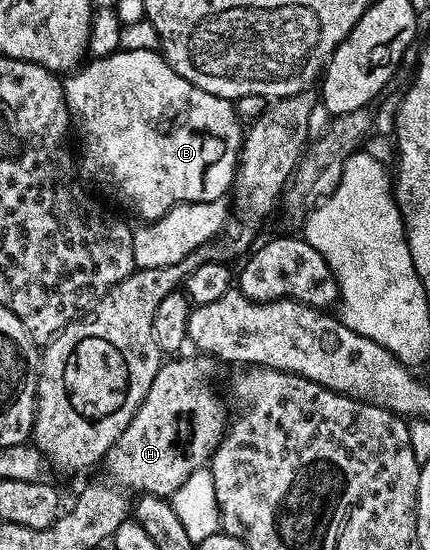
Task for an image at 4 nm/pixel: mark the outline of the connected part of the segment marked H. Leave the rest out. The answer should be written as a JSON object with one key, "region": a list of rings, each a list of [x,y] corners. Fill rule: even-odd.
{"region":[[[193,354],[183,360],[170,358],[159,368],[144,402],[136,410],[132,422],[116,438],[116,442],[106,451],[104,465],[110,480],[118,488],[127,488],[133,494],[173,497],[174,491],[181,486],[197,468],[203,467],[218,449],[218,444],[226,435],[228,416],[222,400],[210,389],[210,379],[214,376],[215,361],[205,354]]]}

